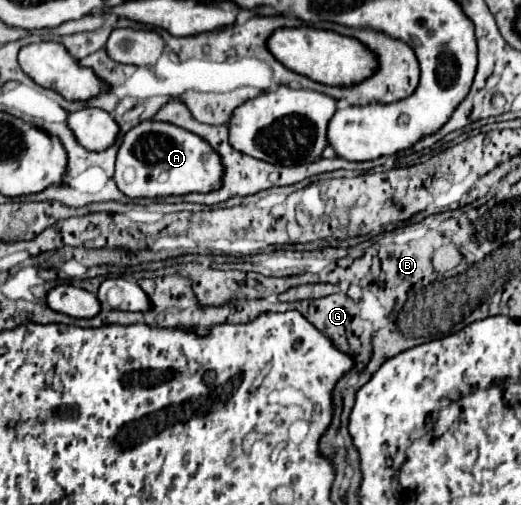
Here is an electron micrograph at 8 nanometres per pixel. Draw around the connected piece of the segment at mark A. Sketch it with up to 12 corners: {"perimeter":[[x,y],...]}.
{"perimeter":[[150,119],[122,137],[113,179],[132,199],[214,191],[204,139]]}

